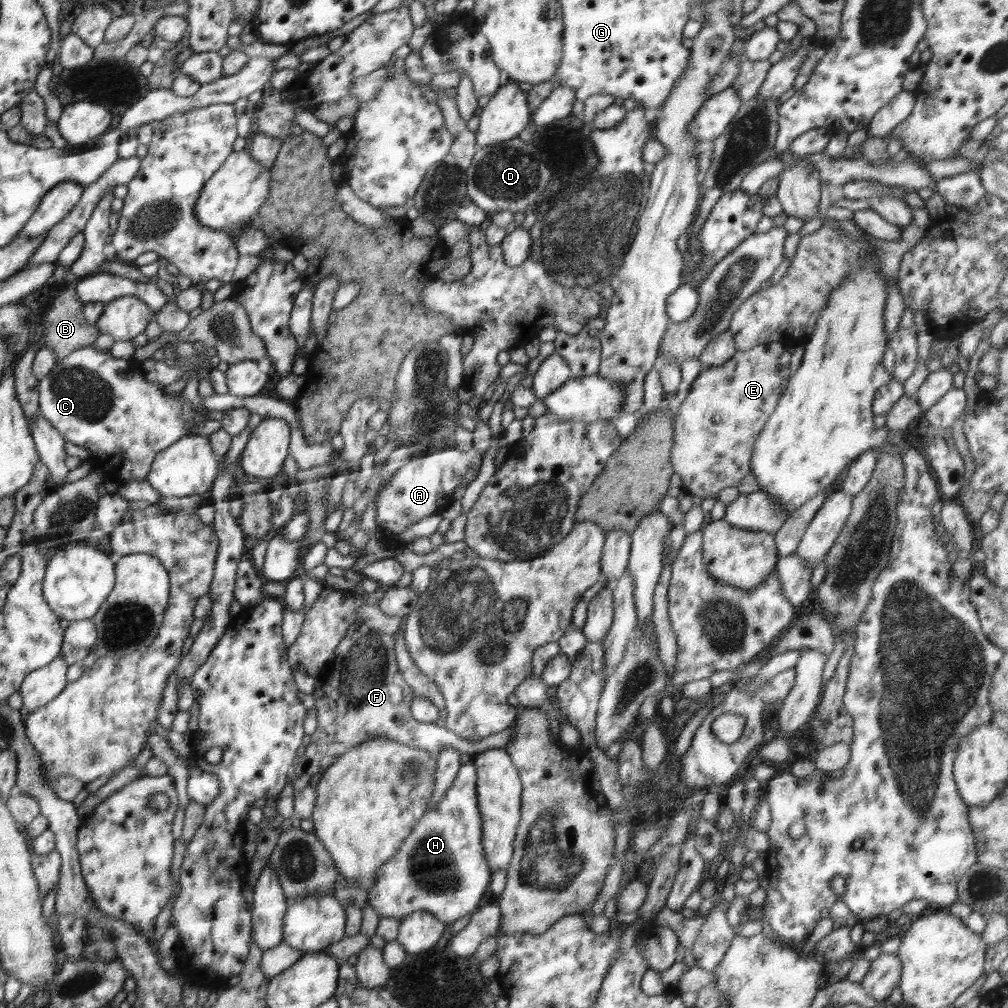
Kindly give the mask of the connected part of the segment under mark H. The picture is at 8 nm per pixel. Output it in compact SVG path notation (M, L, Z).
M466 758L448 792L436 807L425 811L392 859L378 869L376 883L368 889L367 896L380 917L401 920L416 911L427 911L450 924L483 905L492 871L482 845L476 780L476 767Z

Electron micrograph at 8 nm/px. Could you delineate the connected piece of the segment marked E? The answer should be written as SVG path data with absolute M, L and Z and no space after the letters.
M769 342L760 343L758 346L753 346L751 349L745 351L737 350L724 364L709 369L703 369L699 377L692 383L688 396L682 401L678 412L674 416L674 436L670 454L670 463L672 464L673 471L682 479L683 490L692 495L692 497L697 496L703 500L707 498L716 499L724 488L738 486L742 478L751 472L751 459L758 434L762 432L764 424L766 424L770 414L774 412L777 402L781 397L781 393L784 391L784 378L782 378L782 374L780 374L782 366L778 365L778 358L780 358L781 354L784 354L786 348L787 345L781 342Z

